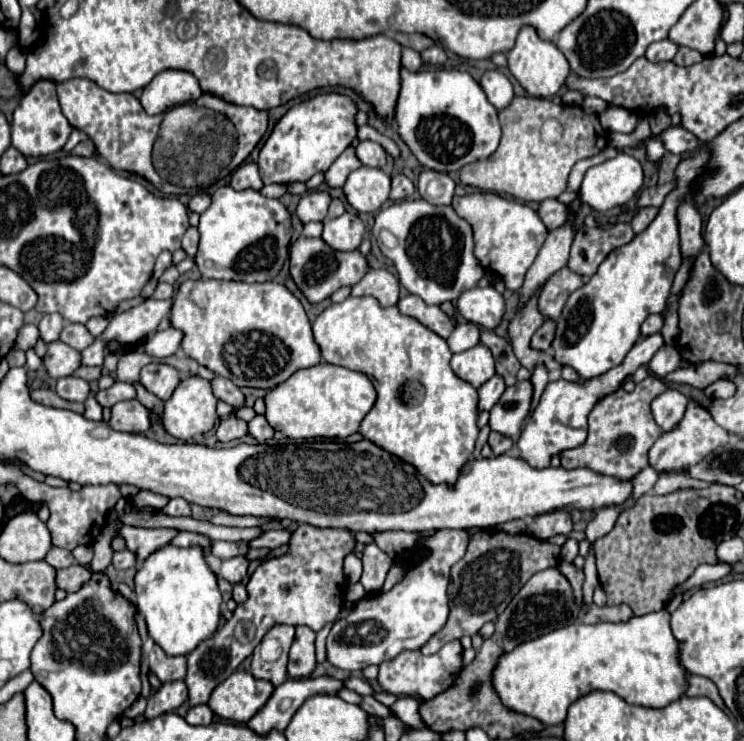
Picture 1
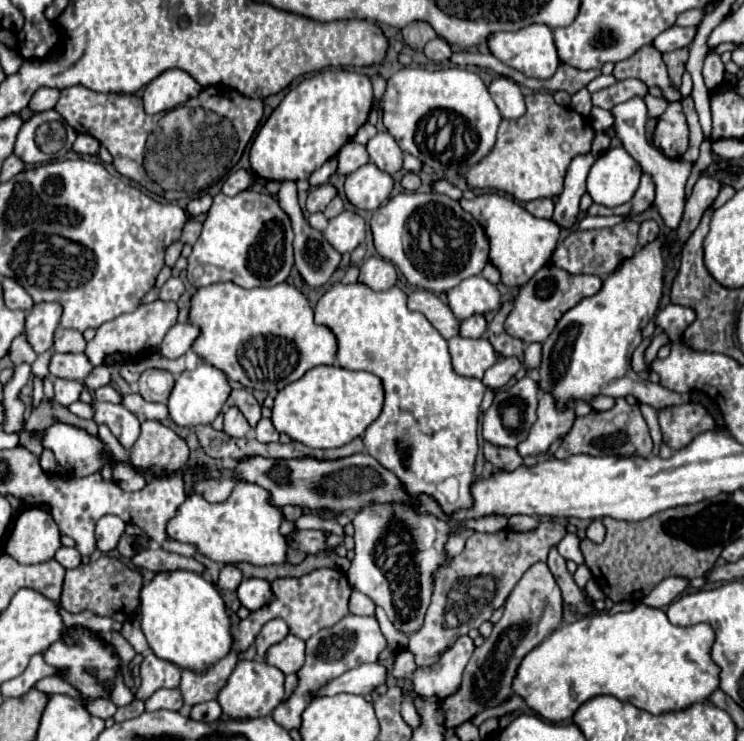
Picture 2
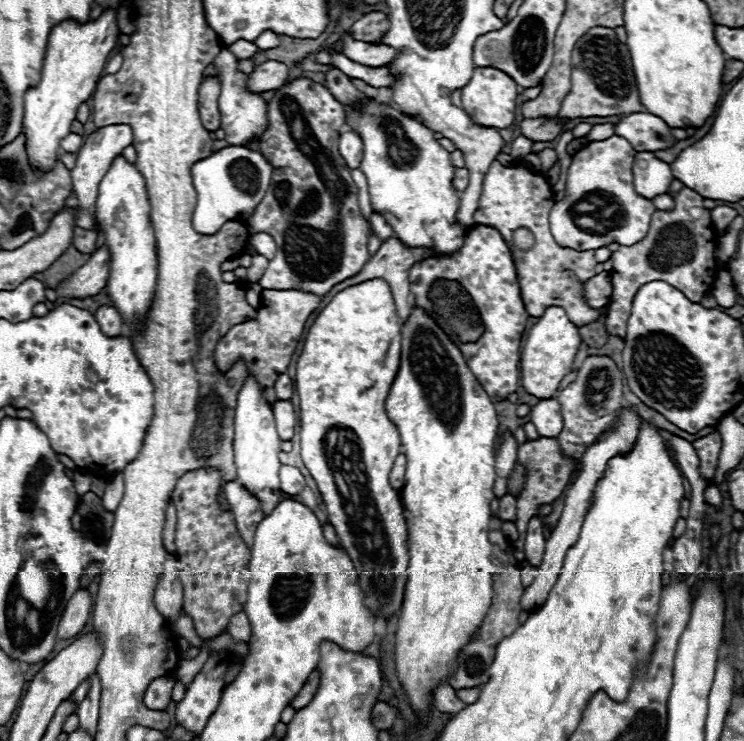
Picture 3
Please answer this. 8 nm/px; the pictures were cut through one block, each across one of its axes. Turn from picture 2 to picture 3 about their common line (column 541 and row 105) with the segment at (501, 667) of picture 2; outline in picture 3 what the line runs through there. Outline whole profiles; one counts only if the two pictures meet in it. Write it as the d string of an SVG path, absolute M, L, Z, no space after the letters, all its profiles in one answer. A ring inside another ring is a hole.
M590 28L578 42L572 52L572 88L564 98L564 104L556 118L588 118L588 116L618 116L628 112L642 112L636 76L632 70L630 54L626 44L616 38L612 28Z

